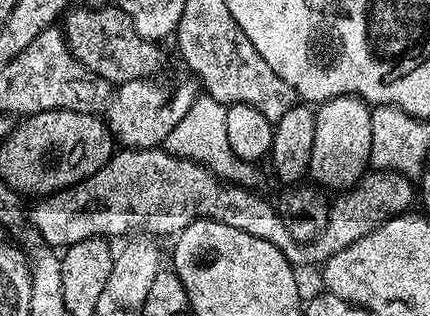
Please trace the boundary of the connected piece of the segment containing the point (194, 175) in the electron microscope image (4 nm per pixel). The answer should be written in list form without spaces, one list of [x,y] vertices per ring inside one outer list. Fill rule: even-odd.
[[[163,147],[159,148],[129,148],[127,150],[120,150],[113,155],[112,159],[100,167],[97,172],[90,178],[86,178],[82,182],[73,184],[71,188],[61,188],[59,192],[52,193],[51,196],[45,196],[35,201],[36,209],[31,209],[30,212],[30,224],[33,229],[36,228],[38,231],[39,239],[43,240],[49,248],[53,250],[63,250],[70,247],[71,244],[77,244],[83,240],[89,240],[95,236],[101,238],[113,238],[112,236],[124,236],[127,237],[129,234],[151,234],[153,237],[161,238],[160,236],[169,236],[169,238],[175,237],[182,230],[186,230],[186,226],[190,226],[196,220],[217,220],[218,222],[226,222],[226,226],[234,226],[234,230],[246,230],[246,234],[254,234],[258,238],[266,238],[266,242],[270,242],[274,246],[278,246],[278,250],[282,250],[282,254],[292,263],[294,266],[300,266],[300,264],[316,264],[316,266],[323,265],[325,260],[329,260],[334,254],[338,254],[338,250],[346,250],[346,246],[353,244],[359,236],[365,236],[370,234],[376,229],[377,224],[383,224],[389,216],[398,216],[409,211],[408,208],[412,204],[412,196],[414,200],[414,184],[409,177],[404,176],[401,172],[385,172],[383,170],[372,170],[367,174],[360,177],[360,181],[356,183],[353,188],[341,191],[340,196],[337,200],[331,201],[328,209],[328,221],[324,224],[324,227],[319,236],[311,242],[301,242],[295,240],[290,234],[288,225],[285,224],[283,215],[279,211],[276,212],[272,209],[272,204],[268,200],[263,200],[258,193],[252,192],[256,190],[249,190],[244,186],[233,186],[220,179],[219,176],[215,176],[212,171],[208,168],[203,168],[201,164],[196,164],[192,160],[183,160],[181,156],[171,156],[169,152],[164,151]]]

